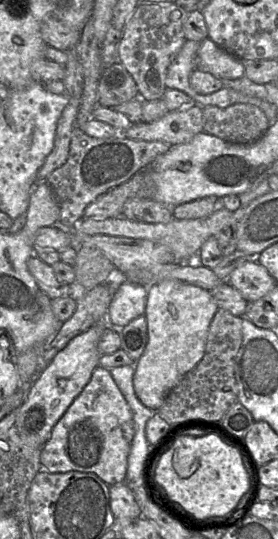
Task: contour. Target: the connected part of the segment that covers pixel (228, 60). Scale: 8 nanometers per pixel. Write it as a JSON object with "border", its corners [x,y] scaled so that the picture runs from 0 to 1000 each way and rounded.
{"border":[[[752,69],[719,82],[705,124],[784,147],[845,148],[881,139],[881,115],[781,85]]]}

